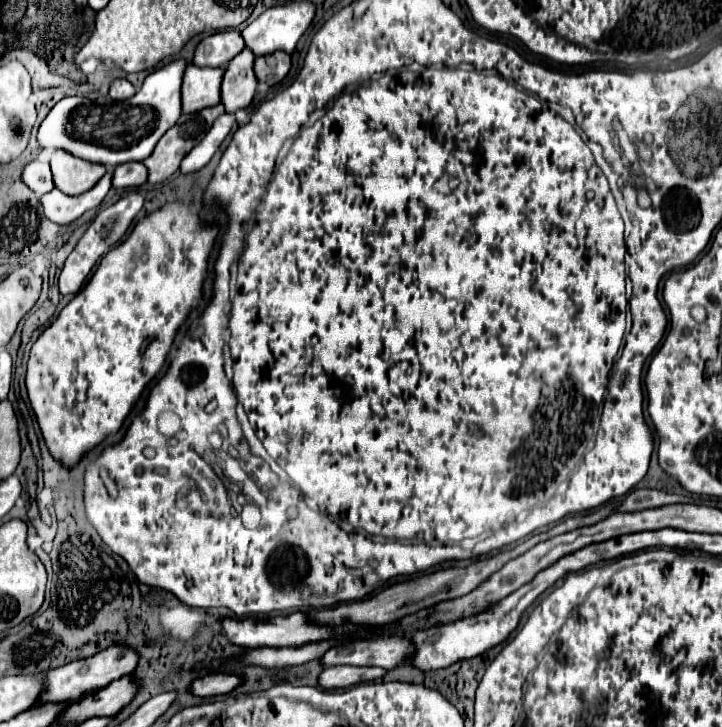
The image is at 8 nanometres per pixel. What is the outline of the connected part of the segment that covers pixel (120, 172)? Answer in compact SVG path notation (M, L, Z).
M123 163L115 167L113 187L137 187L147 181L147 167L143 163Z

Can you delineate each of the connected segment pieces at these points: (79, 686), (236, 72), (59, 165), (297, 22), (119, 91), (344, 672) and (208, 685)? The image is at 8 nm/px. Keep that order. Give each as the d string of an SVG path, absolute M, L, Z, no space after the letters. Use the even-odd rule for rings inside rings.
M113 645L113 647L107 647L105 651L99 651L93 657L77 659L77 661L71 661L67 665L63 665L63 667L51 669L45 675L47 689L41 695L39 703L47 703L47 701L59 701L61 703L61 701L69 701L69 699L79 699L87 691L99 691L99 689L107 687L111 681L115 681L115 679L119 679L123 675L133 673L135 667L137 667L137 659L139 659L139 655L137 655L137 651L133 651L133 647Z
M243 49L229 61L221 85L221 103L225 105L227 113L235 113L237 109L243 109L253 101L253 95L257 91L253 61L255 55L249 53L249 49Z
M57 149L51 157L51 171L57 189L67 195L81 195L83 191L89 191L105 175L107 169L105 165L89 163L67 151Z
M289 3L271 7L249 23L241 33L247 47L257 55L269 55L273 51L293 53L297 41L307 31L315 17L313 3Z
M115 79L111 83L109 95L111 95L113 101L123 101L123 99L129 99L129 97L135 95L135 87L127 79Z
M337 665L337 667L327 667L321 677L319 685L325 689L345 689L357 683L365 681L375 681L381 679L387 673L387 669L379 667L353 667L353 665Z
M211 671L205 677L199 677L191 685L191 693L199 697L211 697L211 695L225 695L231 693L235 687L243 683L241 675L233 673L221 673L221 671Z

